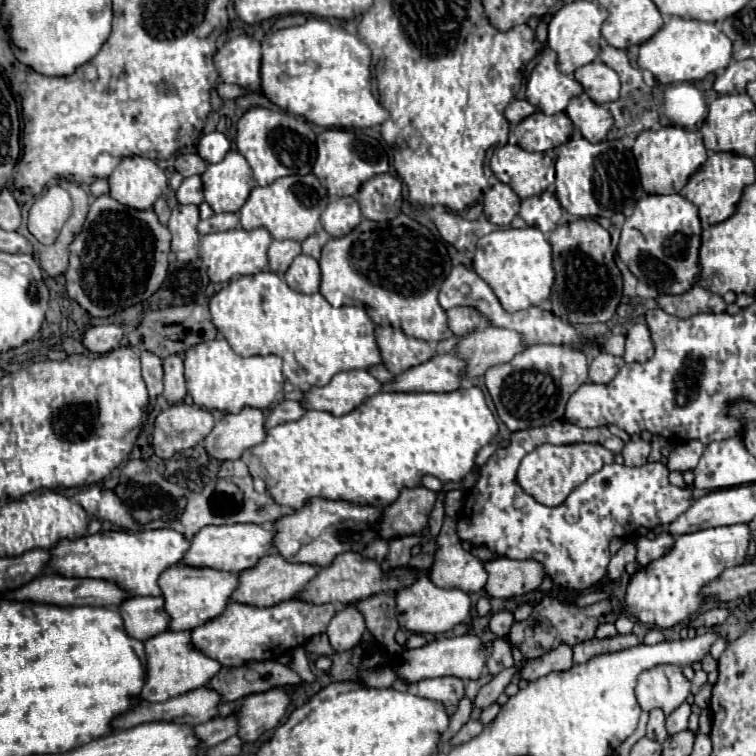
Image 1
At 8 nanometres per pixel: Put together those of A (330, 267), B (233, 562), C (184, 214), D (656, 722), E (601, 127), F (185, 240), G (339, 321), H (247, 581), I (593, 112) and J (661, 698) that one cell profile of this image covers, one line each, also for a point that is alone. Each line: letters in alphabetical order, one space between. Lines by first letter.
A
B
C F
D
E I
G
H
J

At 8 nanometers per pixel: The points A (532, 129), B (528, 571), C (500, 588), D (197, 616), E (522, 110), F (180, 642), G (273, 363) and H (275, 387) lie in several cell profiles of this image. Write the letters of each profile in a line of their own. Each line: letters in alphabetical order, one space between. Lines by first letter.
A
B C
D
E
F
G H

